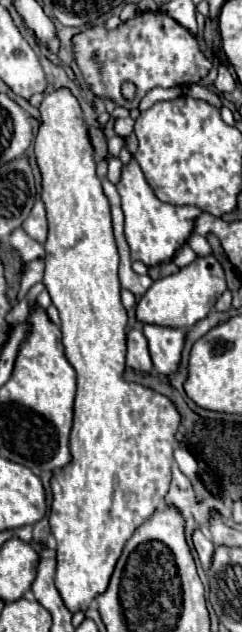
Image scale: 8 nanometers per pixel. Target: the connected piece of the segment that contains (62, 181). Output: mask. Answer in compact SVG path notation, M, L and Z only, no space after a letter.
M58 89L52 91L44 97L44 101L40 103L40 115L42 115L42 125L40 131L36 135L36 145L34 145L34 153L38 159L38 167L42 171L42 201L46 205L46 213L48 213L48 239L46 239L46 271L44 271L44 287L48 289L54 307L60 313L60 323L62 323L62 343L64 343L64 351L66 351L66 359L70 361L70 365L74 367L76 375L78 375L78 391L76 391L76 401L74 401L74 427L70 433L70 451L72 451L72 461L62 467L56 469L54 477L52 477L52 511L50 511L50 527L52 527L52 535L56 539L56 587L62 595L64 605L68 607L70 613L76 611L86 611L88 605L92 603L92 599L96 595L100 595L110 581L110 575L114 571L114 563L118 561L118 555L122 553L122 547L126 545L126 541L130 539L130 535L136 531L138 525L142 525L156 507L162 505L166 493L168 493L168 485L170 485L170 467L172 467L172 451L174 451L174 435L176 429L180 425L180 413L176 411L174 403L164 397L162 393L152 393L152 389L144 387L144 385L136 385L136 383L128 383L124 381L122 373L124 373L124 359L126 359L126 309L120 301L120 281L118 281L118 249L114 243L114 235L112 235L112 223L110 223L110 205L108 199L102 191L102 181L96 175L96 161L94 161L94 149L92 143L88 139L88 127L82 119L82 109L78 105L78 99L68 91L68 89Z

